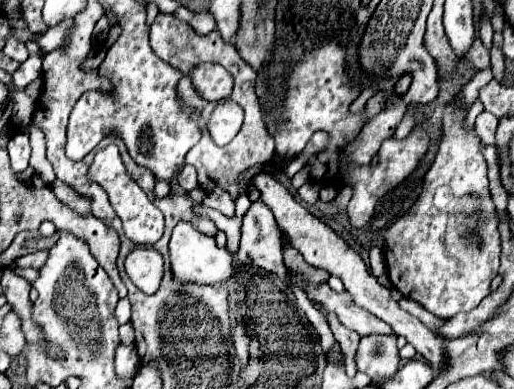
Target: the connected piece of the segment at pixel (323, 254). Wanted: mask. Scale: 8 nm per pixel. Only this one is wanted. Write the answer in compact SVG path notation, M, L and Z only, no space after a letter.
M259 171L259 173L255 173L251 177L251 185L261 191L261 201L273 211L279 229L283 229L289 235L291 245L303 255L303 259L309 265L319 267L319 269L325 269L331 275L339 277L343 281L345 289L351 293L353 301L359 307L363 307L365 311L377 315L385 323L389 323L395 329L397 335L403 335L407 339L407 343L411 343L417 349L417 353L421 353L429 361L429 365L433 367L433 371L439 371L441 369L441 363L443 363L443 339L439 339L435 333L431 333L417 317L409 315L405 309L399 307L399 303L391 297L389 289L385 289L385 287L381 287L377 283L377 279L369 273L369 269L367 269L365 261L361 259L361 255L357 251L353 251L345 243L345 239L341 235L337 235L321 219L317 219L315 215L311 215L279 181L273 179L273 175L269 175L265 171Z

